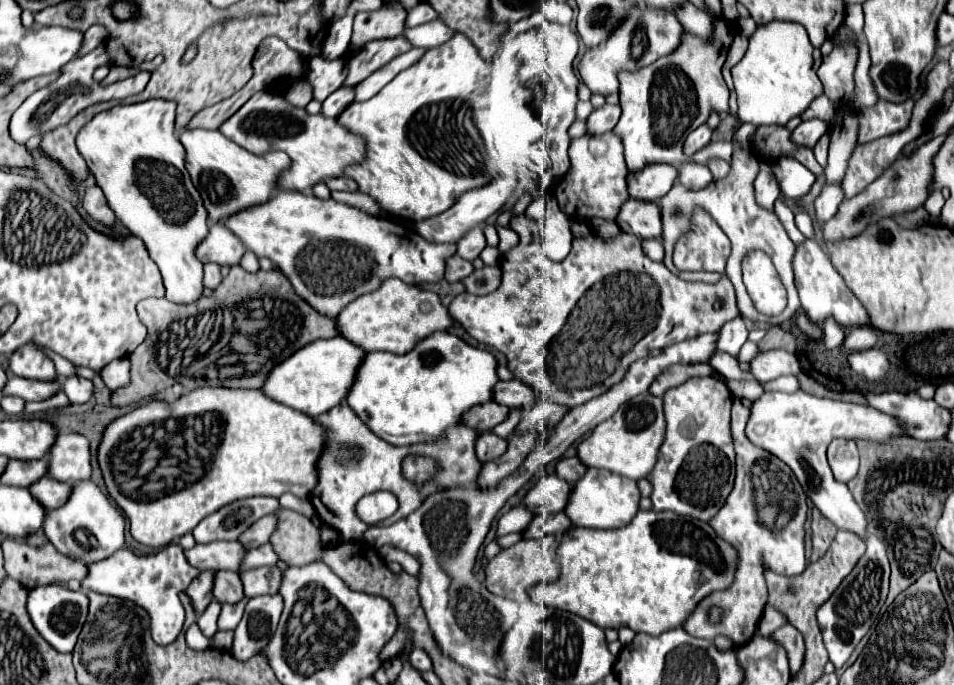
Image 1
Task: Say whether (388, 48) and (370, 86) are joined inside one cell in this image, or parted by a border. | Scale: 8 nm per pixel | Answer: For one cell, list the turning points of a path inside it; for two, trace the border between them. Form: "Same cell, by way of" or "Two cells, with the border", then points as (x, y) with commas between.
Two cells, with the border (355, 87), (377, 71), (377, 69), (387, 65), (395, 57), (407, 53), (412, 48)

